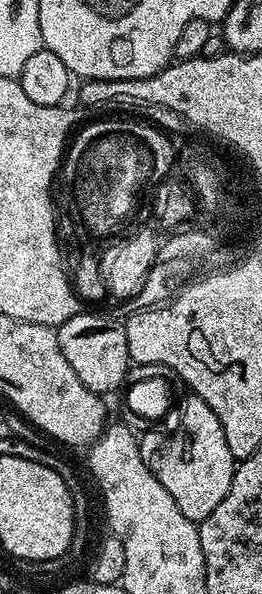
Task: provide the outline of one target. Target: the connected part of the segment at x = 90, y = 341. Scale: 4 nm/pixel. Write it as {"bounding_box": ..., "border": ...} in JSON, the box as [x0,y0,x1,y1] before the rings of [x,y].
{"bounding_box":[56,311,130,394],"border":[[[77,311],[64,324],[56,328],[58,346],[62,354],[66,354],[66,362],[74,369],[74,374],[90,391],[97,394],[112,392],[119,384],[123,385],[128,379],[130,361],[126,346],[126,330],[118,319],[111,320],[100,312]]]}

